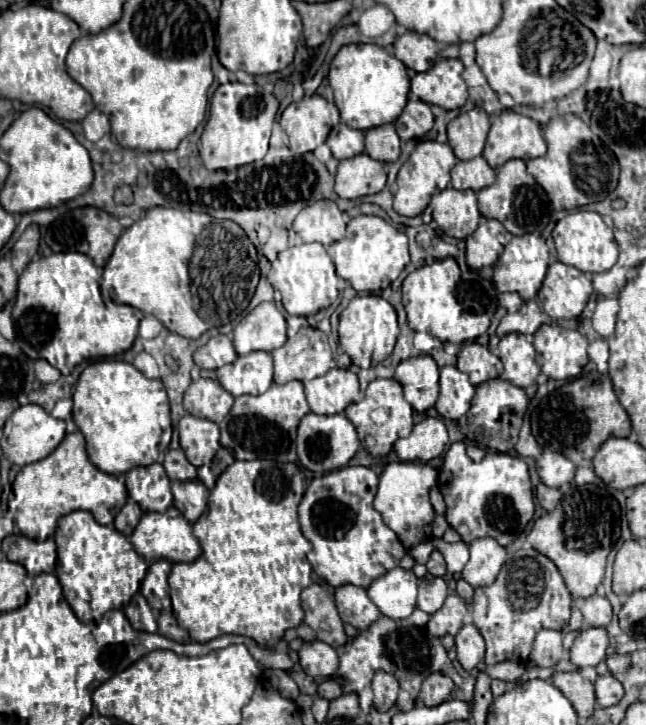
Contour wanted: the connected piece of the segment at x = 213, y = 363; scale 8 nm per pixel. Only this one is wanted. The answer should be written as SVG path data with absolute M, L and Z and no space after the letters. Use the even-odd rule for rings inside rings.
M219 334L219 336L213 336L207 344L203 344L193 360L199 368L207 368L207 370L217 370L221 368L223 364L229 364L237 358L237 352L233 348L233 342L229 336L225 334Z

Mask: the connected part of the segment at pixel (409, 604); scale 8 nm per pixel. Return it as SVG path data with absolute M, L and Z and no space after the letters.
M401 566L389 570L385 576L373 580L367 588L371 600L381 610L383 616L401 620L411 616L417 602L417 576L411 570L403 570Z

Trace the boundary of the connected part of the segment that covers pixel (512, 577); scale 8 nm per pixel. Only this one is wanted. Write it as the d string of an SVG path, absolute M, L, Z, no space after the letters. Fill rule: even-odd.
M535 548L513 550L497 580L491 586L475 588L473 596L471 616L487 644L485 664L495 666L505 660L525 664L539 630L567 628L571 616L571 600L571 592L567 590L561 572L547 556L539 554Z

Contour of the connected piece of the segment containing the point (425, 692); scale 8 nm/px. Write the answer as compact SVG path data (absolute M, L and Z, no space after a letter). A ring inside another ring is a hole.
M433 672L423 682L421 696L423 696L423 702L427 706L435 706L435 704L441 704L443 700L449 700L453 690L455 690L455 684L453 684L453 680L449 676L445 676L441 672Z

